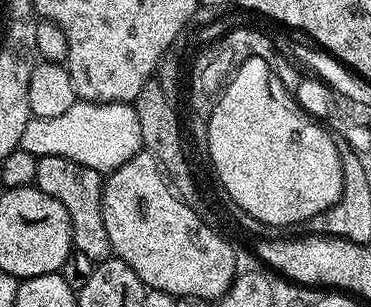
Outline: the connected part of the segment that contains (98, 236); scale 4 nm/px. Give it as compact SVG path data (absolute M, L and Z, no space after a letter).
M37 156L36 161L38 174L34 186L50 194L50 198L58 198L58 202L66 206L66 214L70 214L73 249L86 254L86 258L93 262L109 259L113 250L110 246L110 234L106 234L106 222L102 218L105 177L98 170L90 170L90 166L78 166L78 162L70 162L70 158Z

